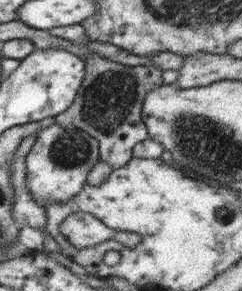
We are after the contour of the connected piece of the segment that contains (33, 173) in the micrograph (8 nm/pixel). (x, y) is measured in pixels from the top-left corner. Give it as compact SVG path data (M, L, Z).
M54 122L38 129L34 145L26 157L27 187L32 197L42 207L46 202L65 202L80 193L87 182L87 175L100 162L99 143L95 137L73 125L63 126Z

